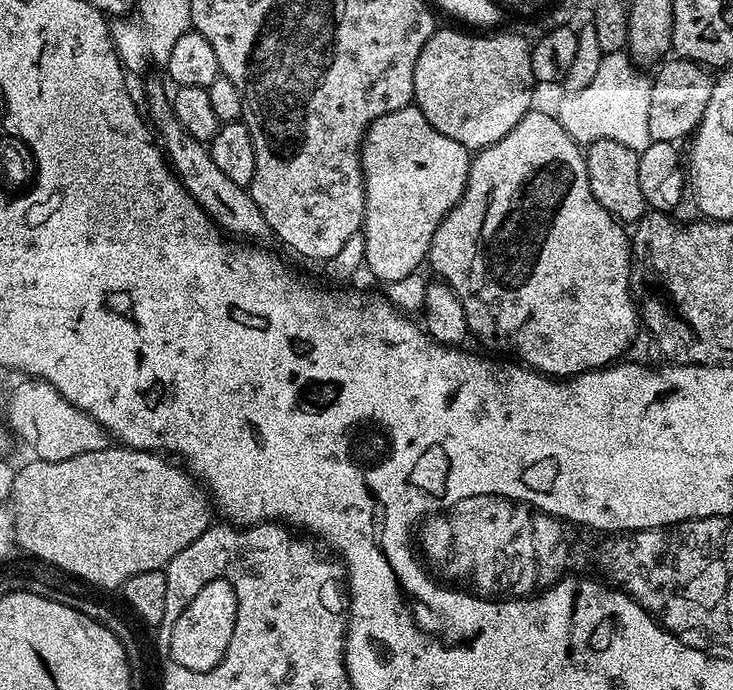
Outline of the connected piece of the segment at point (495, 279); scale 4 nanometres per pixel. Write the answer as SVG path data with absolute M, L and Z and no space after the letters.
M529 110L498 142L479 149L472 156L470 174L466 182L466 190L459 202L442 218L438 230L432 239L432 249L428 251L427 263L432 264L435 275L449 284L458 294L462 302L462 310L466 310L466 322L469 333L473 337L484 340L488 348L505 348L513 352L527 367L543 372L549 378L571 378L581 372L590 372L593 368L606 368L619 361L620 356L632 344L636 336L636 327L640 324L640 316L636 313L636 304L632 301L632 280L634 281L634 257L629 233L625 225L604 209L594 198L588 181L588 171L584 161L581 145L561 126L559 119L548 112Z

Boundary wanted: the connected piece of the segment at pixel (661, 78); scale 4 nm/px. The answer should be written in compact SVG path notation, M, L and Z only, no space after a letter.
M679 58L665 59L656 70L656 76L654 72L651 77L650 134L653 140L680 142L683 136L691 137L695 133L700 119L706 114L706 102L710 102L714 83L713 73L695 60Z

